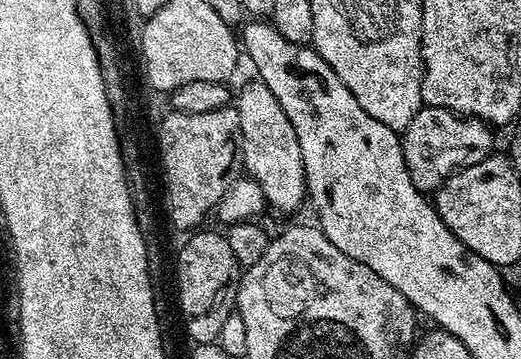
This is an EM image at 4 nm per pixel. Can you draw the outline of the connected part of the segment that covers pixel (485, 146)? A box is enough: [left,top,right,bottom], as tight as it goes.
[402,105,494,192]

